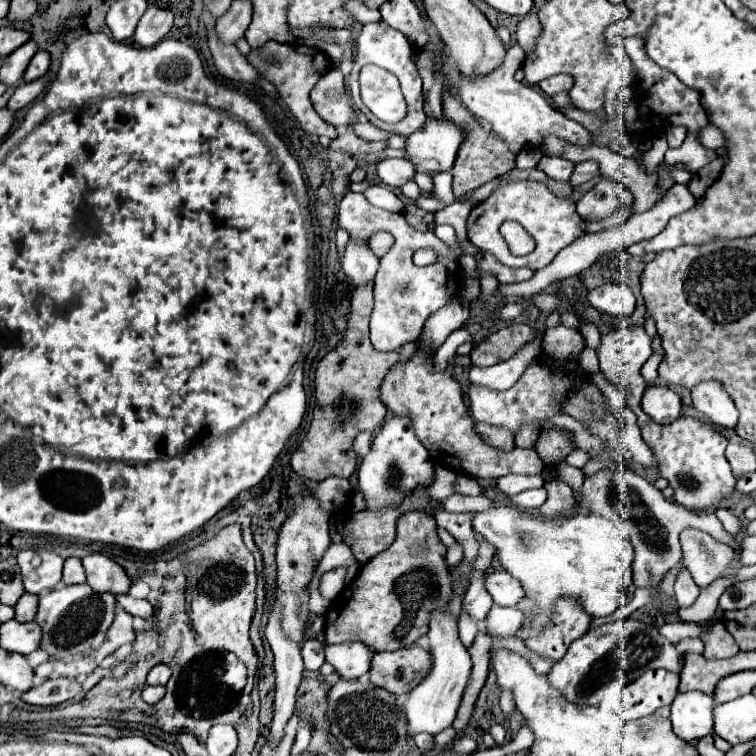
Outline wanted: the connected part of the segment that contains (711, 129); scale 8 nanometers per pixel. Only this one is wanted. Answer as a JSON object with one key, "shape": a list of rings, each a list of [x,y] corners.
{"shape":[[[706,125],[700,133],[698,133],[698,141],[700,143],[704,143],[704,147],[708,147],[708,149],[712,149],[712,151],[716,151],[716,149],[720,149],[722,145],[724,145],[724,137],[722,137],[722,131],[718,129],[718,127],[714,127],[714,125]]]}

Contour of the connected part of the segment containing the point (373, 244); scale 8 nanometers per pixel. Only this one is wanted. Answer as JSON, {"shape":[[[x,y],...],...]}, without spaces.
{"shape":[[[376,233],[376,235],[372,235],[368,245],[380,257],[380,255],[384,255],[384,251],[388,251],[388,247],[392,247],[392,237],[388,233]]]}

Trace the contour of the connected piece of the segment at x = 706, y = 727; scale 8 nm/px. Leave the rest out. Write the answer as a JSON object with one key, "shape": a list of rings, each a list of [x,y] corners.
{"shape":[[[700,691],[678,693],[672,703],[672,729],[680,739],[700,739],[712,733],[714,699]]]}

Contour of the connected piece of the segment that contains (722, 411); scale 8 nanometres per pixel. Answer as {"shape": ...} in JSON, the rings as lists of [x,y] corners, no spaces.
{"shape":[[[702,381],[696,387],[692,387],[690,395],[694,409],[704,413],[708,421],[712,421],[718,427],[734,429],[738,411],[730,395],[724,391],[724,387],[718,381]]]}

